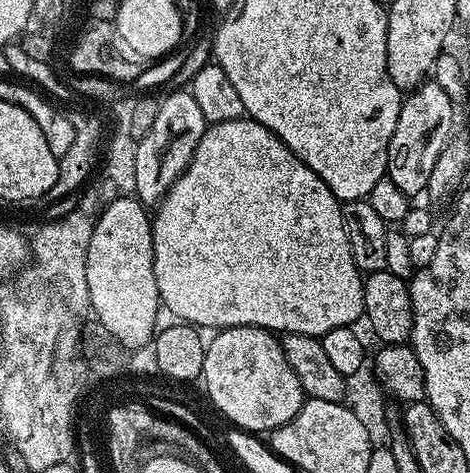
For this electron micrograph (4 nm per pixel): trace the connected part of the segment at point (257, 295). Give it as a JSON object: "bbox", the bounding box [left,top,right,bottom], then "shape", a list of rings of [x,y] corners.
{"bbox":[151,117,364,335],"shape":[[[247,117],[234,121],[222,121],[211,124],[205,130],[198,149],[190,165],[174,181],[174,185],[160,200],[151,216],[152,244],[154,245],[154,277],[158,281],[158,293],[165,312],[168,311],[181,323],[191,323],[197,329],[212,327],[264,327],[273,333],[284,335],[315,335],[330,333],[330,329],[351,327],[361,322],[364,314],[364,280],[361,271],[356,268],[354,253],[350,249],[348,234],[344,228],[344,213],[341,200],[327,187],[295,153],[255,119]]]}

